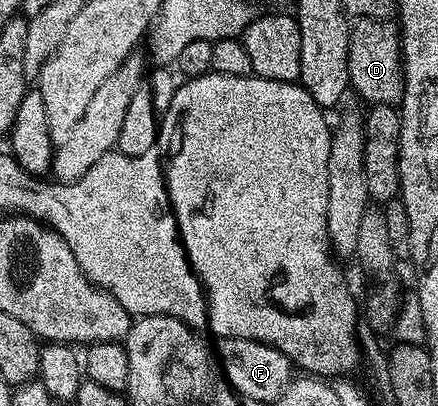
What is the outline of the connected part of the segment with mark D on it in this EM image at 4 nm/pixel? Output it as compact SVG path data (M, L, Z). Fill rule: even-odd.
M360 19L351 23L349 37L349 77L350 86L367 105L403 102L403 45L399 28L387 19Z

